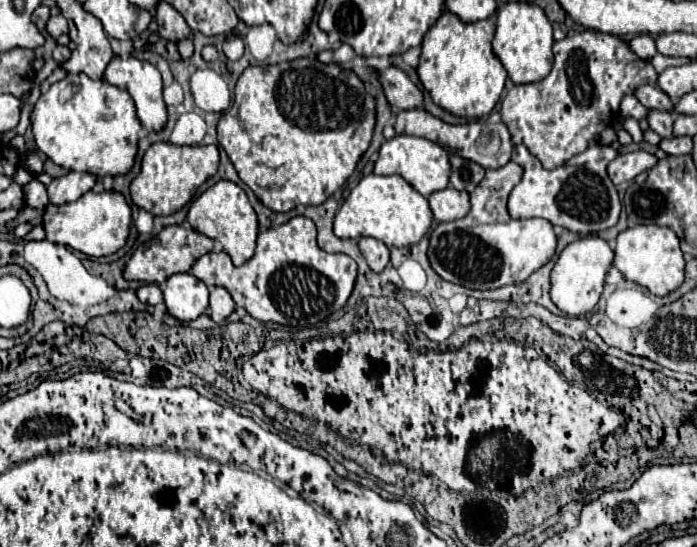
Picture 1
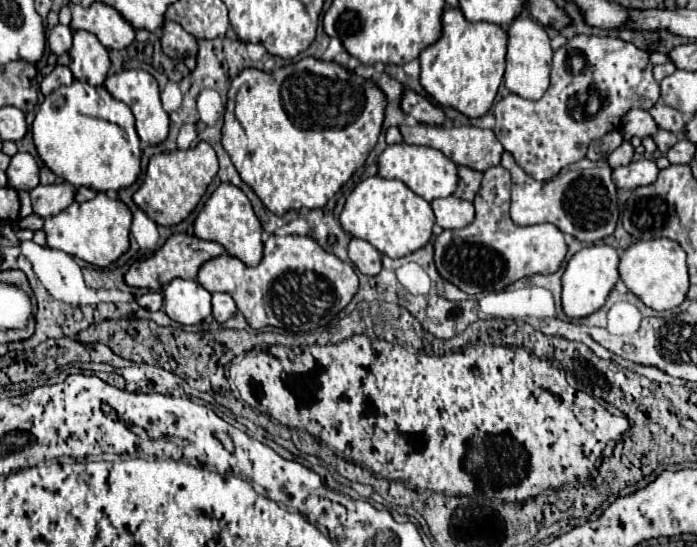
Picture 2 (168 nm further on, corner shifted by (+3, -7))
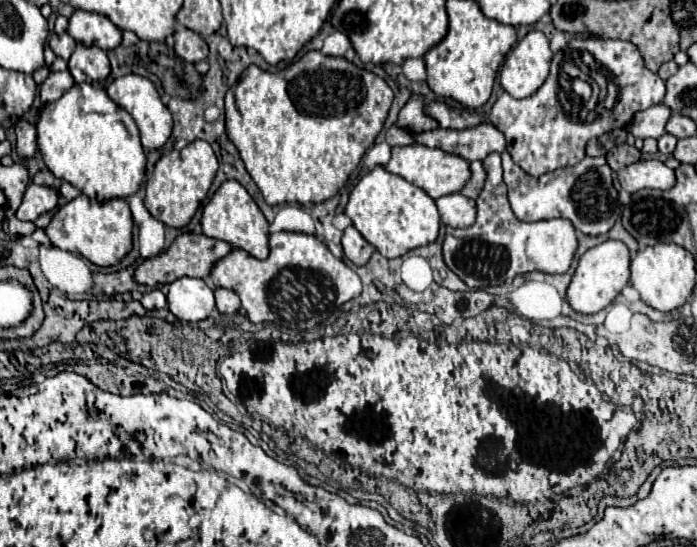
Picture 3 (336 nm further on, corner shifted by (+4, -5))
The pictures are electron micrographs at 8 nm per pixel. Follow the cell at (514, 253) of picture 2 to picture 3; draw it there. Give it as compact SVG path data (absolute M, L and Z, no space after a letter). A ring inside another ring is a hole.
M490 153L484 159L486 167L486 183L480 191L476 203L478 203L478 217L476 223L468 229L454 229L444 239L444 261L446 265L470 287L470 289L482 289L490 285L502 285L506 281L512 281L516 275L530 273L530 271L542 271L542 273L566 273L572 265L572 259L578 249L578 237L576 229L568 219L550 219L550 221L536 221L536 223L524 223L516 219L516 215L510 209L508 197L506 197L506 185L502 179L502 163L500 153Z

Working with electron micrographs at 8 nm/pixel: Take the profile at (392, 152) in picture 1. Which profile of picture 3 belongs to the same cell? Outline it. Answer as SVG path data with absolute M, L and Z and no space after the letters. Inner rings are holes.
M406 145L406 147L392 147L392 159L388 161L386 169L394 175L404 177L406 181L414 183L416 187L424 189L432 199L458 193L466 181L470 179L470 163L458 155L446 153L442 149L430 149L426 145Z

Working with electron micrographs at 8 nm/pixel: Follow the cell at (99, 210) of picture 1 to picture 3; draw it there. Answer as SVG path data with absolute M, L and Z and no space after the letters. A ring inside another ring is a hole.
M78 195L58 209L50 225L44 229L52 245L70 253L78 253L90 259L94 265L110 267L118 265L124 255L132 251L132 231L134 221L130 207L124 199L112 199L108 203L98 203L86 195Z

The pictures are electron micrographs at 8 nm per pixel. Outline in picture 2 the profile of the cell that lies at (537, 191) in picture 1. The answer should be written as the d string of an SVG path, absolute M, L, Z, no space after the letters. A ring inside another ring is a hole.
M503 153L501 165L511 171L513 187L511 187L511 219L517 225L535 225L535 223L553 223L563 233L573 235L583 243L597 243L609 237L615 231L619 209L615 185L611 181L611 167L605 159L589 161L583 159L565 167L559 175L549 181L537 181L527 175L511 153Z

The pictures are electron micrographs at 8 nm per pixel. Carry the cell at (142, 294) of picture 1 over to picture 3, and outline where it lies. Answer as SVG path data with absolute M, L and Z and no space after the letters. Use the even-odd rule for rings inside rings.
M154 289L154 291L148 291L142 295L140 303L152 311L152 309L164 309L166 307L166 295L160 291L160 289Z

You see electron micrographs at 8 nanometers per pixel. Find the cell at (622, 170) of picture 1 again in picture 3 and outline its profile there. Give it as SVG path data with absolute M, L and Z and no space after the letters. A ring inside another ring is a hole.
M648 159L648 161L638 161L622 171L618 171L618 179L624 191L636 193L640 189L670 189L676 183L674 169L666 167L658 159Z

